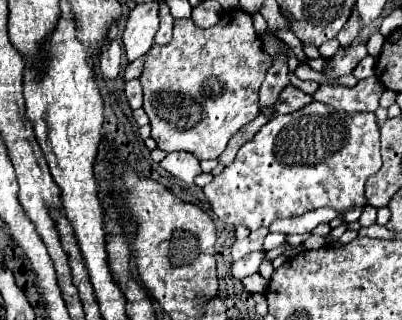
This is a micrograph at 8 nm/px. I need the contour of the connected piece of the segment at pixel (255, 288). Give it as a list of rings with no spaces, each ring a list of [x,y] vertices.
[[[253,274],[253,276],[245,278],[243,284],[245,284],[245,288],[247,288],[249,292],[255,294],[255,292],[265,292],[267,286],[269,286],[269,280],[265,280],[261,274]]]

